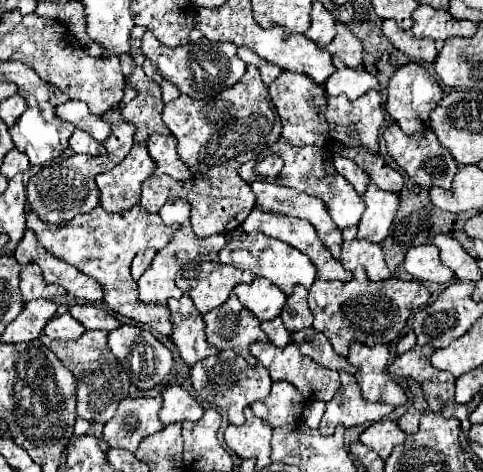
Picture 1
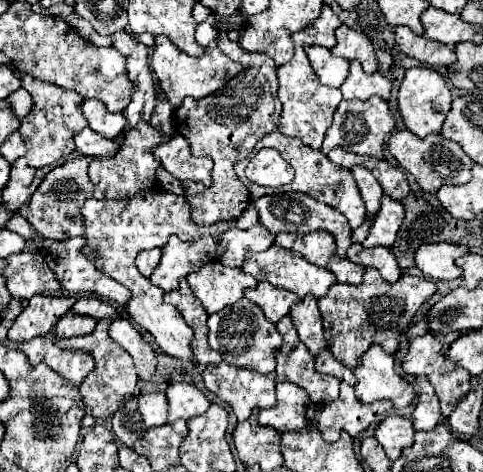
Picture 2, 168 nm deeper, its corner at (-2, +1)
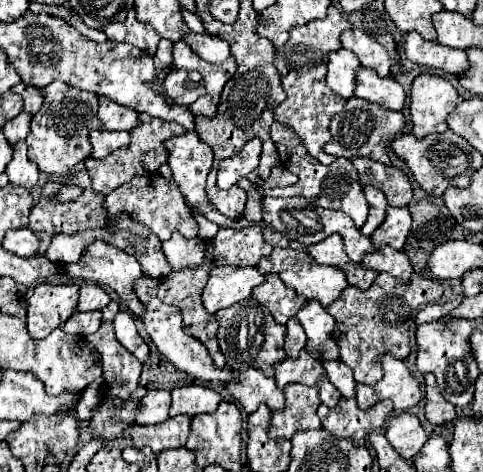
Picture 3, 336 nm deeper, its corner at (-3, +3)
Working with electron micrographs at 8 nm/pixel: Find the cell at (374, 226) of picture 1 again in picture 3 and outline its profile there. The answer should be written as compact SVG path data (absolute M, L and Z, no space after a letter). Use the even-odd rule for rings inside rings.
M388 207L384 223L372 233L372 245L378 249L380 245L390 245L392 249L402 249L406 243L406 235L410 231L410 213L406 207Z

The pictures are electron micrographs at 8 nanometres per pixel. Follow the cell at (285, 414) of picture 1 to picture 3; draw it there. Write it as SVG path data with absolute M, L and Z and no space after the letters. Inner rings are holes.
M288 383L284 387L286 407L282 411L272 411L270 433L272 437L290 439L294 431L304 429L320 429L320 419L316 409L320 405L316 387L308 387L302 383Z

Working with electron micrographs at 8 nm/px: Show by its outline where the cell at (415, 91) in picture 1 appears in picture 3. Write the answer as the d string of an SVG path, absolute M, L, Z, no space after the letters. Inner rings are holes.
M422 73L414 79L410 89L412 133L422 139L430 133L444 133L448 129L446 115L456 109L456 89L438 75Z

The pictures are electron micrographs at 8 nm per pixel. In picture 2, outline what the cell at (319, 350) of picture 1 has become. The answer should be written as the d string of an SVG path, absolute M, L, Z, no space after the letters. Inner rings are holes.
M329 349L323 351L323 353L319 353L319 355L315 357L315 369L319 369L319 371L325 373L325 375L337 377L337 379L341 379L341 381L345 381L345 383L349 383L349 385L355 385L355 375L353 375L353 371L351 371L349 367L345 367L341 361L337 361L337 359L331 355Z

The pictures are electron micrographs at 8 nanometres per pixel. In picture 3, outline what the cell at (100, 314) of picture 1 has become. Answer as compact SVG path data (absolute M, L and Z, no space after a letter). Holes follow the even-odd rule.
M86 283L80 287L80 301L78 301L78 311L94 311L94 309L104 309L110 303L110 295L92 283Z

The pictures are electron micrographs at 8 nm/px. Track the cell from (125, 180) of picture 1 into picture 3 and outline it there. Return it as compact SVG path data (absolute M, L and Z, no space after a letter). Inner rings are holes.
M138 113L138 119L140 119L140 125L136 129L130 131L130 145L128 147L120 147L118 151L112 151L108 157L104 159L94 159L94 157L88 157L84 163L86 163L86 171L90 173L92 177L92 189L100 195L108 195L112 193L116 187L132 181L134 177L142 177L142 175L148 175L148 173L154 173L158 171L158 167L162 163L166 163L166 149L164 149L164 141L170 139L170 137L178 137L178 135L184 135L186 129L182 125L176 125L176 123L166 123L166 121L158 121L154 117L148 117L148 113Z

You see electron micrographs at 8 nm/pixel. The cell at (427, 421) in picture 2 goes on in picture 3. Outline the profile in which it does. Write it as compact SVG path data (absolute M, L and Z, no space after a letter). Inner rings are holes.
M432 373L424 375L424 385L426 385L426 407L424 407L426 419L432 425L454 421L456 409L440 395L440 391L436 389L436 379L432 377Z

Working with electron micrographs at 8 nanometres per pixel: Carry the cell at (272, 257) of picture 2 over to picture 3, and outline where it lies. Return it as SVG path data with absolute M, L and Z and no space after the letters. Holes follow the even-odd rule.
M274 247L270 257L262 257L256 265L256 269L262 275L268 273L276 273L288 287L292 287L298 295L306 297L306 299L316 299L320 301L324 307L328 307L332 301L336 301L336 297L340 297L342 289L348 287L348 281L344 277L344 273L336 267L324 267L318 265L316 261L312 261L312 257L308 257L302 251L292 251L292 249L282 249L282 247Z

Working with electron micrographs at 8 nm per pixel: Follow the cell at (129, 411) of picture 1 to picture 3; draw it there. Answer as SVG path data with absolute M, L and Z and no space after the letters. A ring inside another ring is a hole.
M150 391L136 407L134 425L156 425L168 419L170 391Z

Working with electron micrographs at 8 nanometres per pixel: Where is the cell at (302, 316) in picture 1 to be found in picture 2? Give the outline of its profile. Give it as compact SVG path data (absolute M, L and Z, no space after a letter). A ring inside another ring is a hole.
M307 295L303 301L299 301L295 307L291 307L291 321L299 331L301 343L313 353L319 355L319 351L327 349L325 337L323 337L323 321L317 307L317 299L313 295Z

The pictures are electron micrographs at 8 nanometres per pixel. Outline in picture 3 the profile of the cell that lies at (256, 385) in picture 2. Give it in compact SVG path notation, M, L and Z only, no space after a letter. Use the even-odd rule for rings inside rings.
M246 369L242 377L224 383L224 389L242 405L250 415L260 403L266 403L272 411L284 409L284 393L276 387L272 377L260 373L260 369Z

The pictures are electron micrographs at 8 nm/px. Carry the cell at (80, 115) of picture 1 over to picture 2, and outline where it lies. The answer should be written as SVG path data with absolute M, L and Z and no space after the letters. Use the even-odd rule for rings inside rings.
M85 99L81 109L83 109L85 119L89 121L89 127L107 139L117 139L127 127L125 115L109 113L107 107L103 107L103 103L99 103L99 99Z

